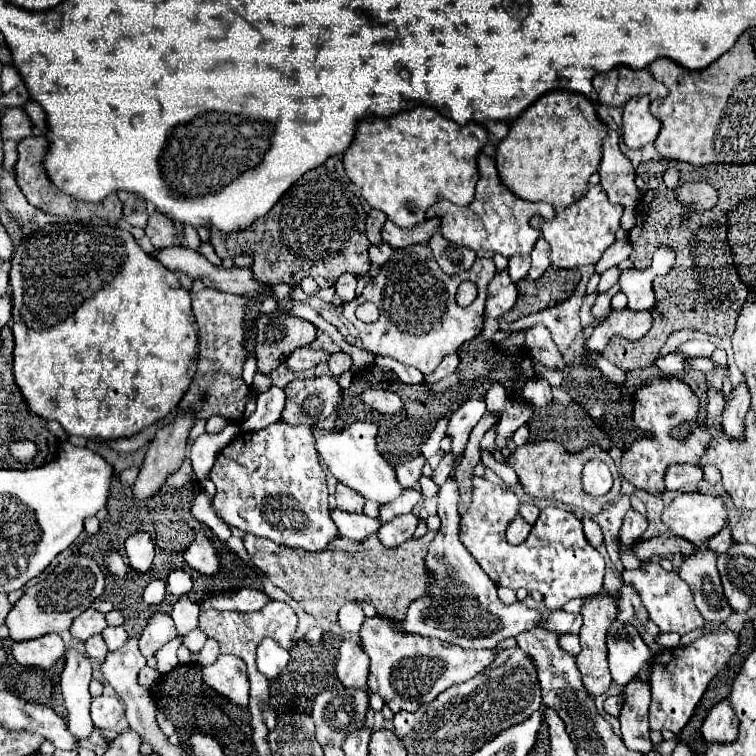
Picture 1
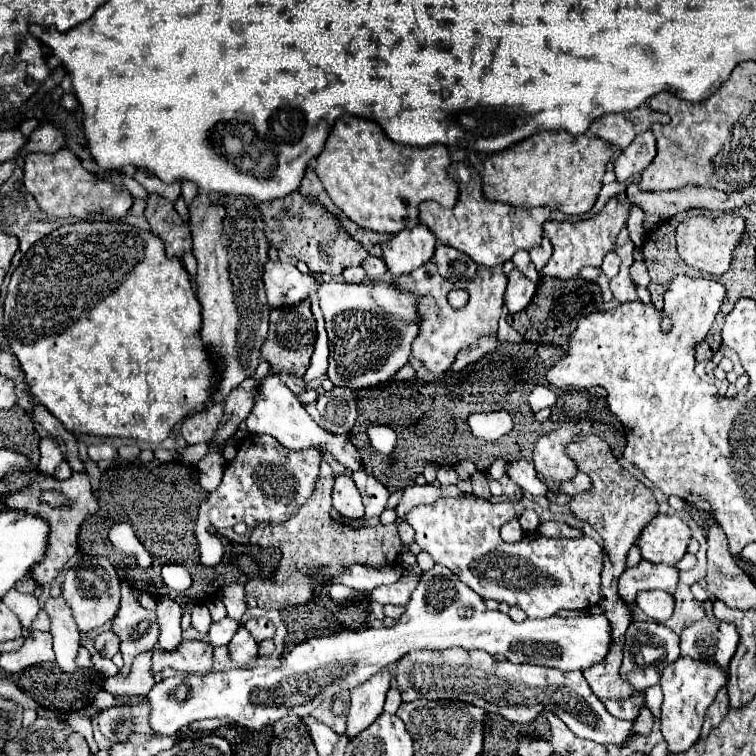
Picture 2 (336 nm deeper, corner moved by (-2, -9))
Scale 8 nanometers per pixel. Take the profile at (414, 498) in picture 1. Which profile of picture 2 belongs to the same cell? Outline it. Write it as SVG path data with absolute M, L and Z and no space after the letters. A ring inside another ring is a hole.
M474 494L464 498L438 498L428 506L418 506L406 514L406 522L416 530L416 544L428 552L436 564L446 566L452 574L460 578L468 588L472 588L480 598L492 598L496 602L506 602L508 606L518 606L528 618L548 618L558 610L586 610L600 600L600 572L604 562L604 552L594 538L546 538L524 536L516 544L508 544L500 538L501 526L516 518L512 502L488 502Z

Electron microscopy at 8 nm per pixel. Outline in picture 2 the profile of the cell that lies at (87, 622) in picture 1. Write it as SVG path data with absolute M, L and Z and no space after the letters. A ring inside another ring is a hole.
M122 584L122 600L116 618L112 620L112 630L120 636L120 652L124 656L121 675L128 675L132 660L146 650L152 650L158 642L160 628L156 624L156 612L140 606L136 590Z

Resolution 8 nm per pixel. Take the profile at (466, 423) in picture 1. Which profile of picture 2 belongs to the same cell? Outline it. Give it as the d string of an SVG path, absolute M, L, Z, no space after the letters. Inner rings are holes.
M434 566L430 572L422 574L422 582L412 592L412 600L406 606L406 614L400 618L400 622L392 628L366 628L366 630L344 630L340 634L332 636L318 636L310 638L298 646L280 662L280 666L256 666L248 670L232 668L232 670L218 670L208 674L188 674L188 676L172 676L166 678L148 692L148 702L152 704L150 710L150 724L156 734L174 734L178 728L188 726L194 720L202 718L232 718L240 726L248 726L252 730L260 730L268 724L274 724L276 720L298 714L308 716L324 698L336 696L342 690L350 690L358 686L358 682L366 682L372 674L376 674L380 668L394 664L410 650L444 650L444 648L466 648L466 650L484 650L488 654L502 654L510 662L516 664L538 664L558 670L586 670L592 664L598 664L606 658L608 650L612 648L612 628L608 618L604 614L588 614L588 616L576 616L576 618L560 618L550 616L546 620L524 620L520 624L512 622L508 614L502 614L500 610L486 610L484 600L474 594L468 586L458 582L450 570L444 566Z

